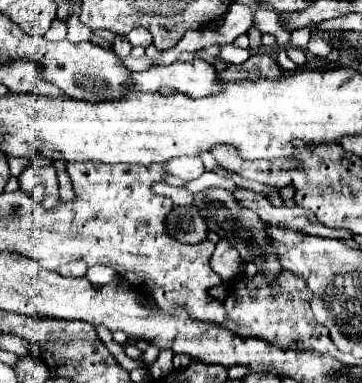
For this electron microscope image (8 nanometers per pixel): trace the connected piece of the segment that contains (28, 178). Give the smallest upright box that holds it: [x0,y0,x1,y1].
[19,164,59,208]

